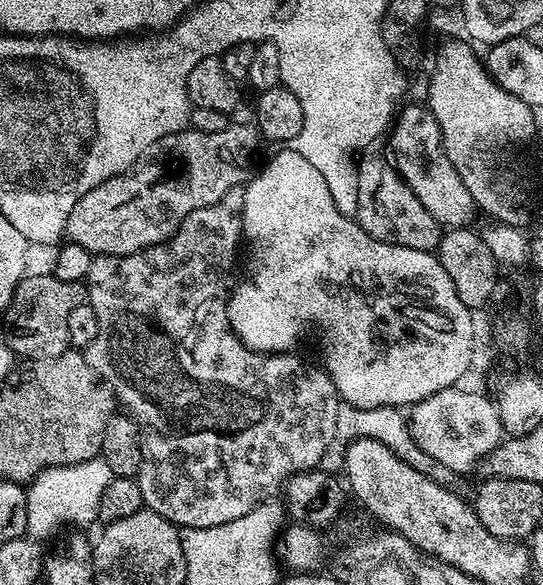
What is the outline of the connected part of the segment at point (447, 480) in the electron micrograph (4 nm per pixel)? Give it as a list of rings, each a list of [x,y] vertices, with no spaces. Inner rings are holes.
[[[341,403],[338,410],[338,422],[336,423],[336,439],[335,446],[328,449],[328,453],[324,455],[322,461],[323,471],[333,474],[341,471],[344,463],[343,449],[347,448],[354,440],[360,439],[362,436],[369,436],[378,442],[382,442],[390,450],[394,450],[394,454],[398,454],[398,458],[402,458],[410,466],[414,466],[414,470],[418,470],[422,474],[426,474],[432,480],[437,480],[439,484],[448,486],[454,480],[454,473],[446,466],[442,466],[442,462],[438,462],[434,458],[430,458],[430,454],[426,454],[426,450],[422,450],[412,435],[408,433],[408,422],[405,413],[398,408],[390,406],[382,406],[381,408],[359,408],[353,404]]]

